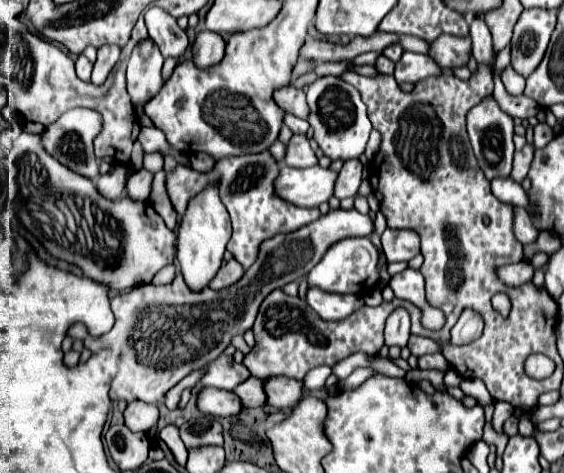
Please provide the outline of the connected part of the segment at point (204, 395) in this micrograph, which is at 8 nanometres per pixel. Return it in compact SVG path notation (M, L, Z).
M205 387L199 393L197 405L203 413L213 417L235 417L243 411L241 399L233 391L219 391L213 387Z

